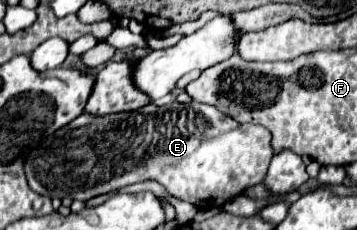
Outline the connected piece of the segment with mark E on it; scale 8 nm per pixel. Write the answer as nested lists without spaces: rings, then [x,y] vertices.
[[[175,102],[175,114],[171,110],[171,106],[155,106],[155,104],[147,104],[135,112],[121,112],[121,114],[107,114],[107,116],[95,116],[95,114],[81,114],[79,118],[75,118],[71,124],[59,128],[53,136],[45,138],[41,142],[39,148],[31,150],[25,158],[25,178],[27,178],[27,184],[31,186],[31,190],[35,190],[37,194],[43,194],[43,196],[51,196],[51,198],[63,198],[63,196],[69,196],[73,200],[89,200],[93,196],[99,196],[99,194],[109,194],[121,186],[127,186],[127,184],[135,184],[135,182],[145,182],[145,180],[153,180],[153,182],[159,182],[173,198],[177,200],[183,200],[183,202],[189,202],[197,208],[207,208],[207,206],[223,206],[227,200],[235,198],[237,194],[241,194],[245,188],[249,186],[255,186],[255,184],[261,184],[265,174],[267,174],[267,168],[269,168],[269,162],[271,162],[271,156],[273,156],[273,150],[271,150],[271,132],[267,132],[263,126],[255,126],[255,124],[239,124],[235,122],[233,118],[225,116],[223,112],[219,112],[215,106],[209,106],[209,104],[197,104],[197,102],[189,102],[187,108],[185,104],[179,104]]]

